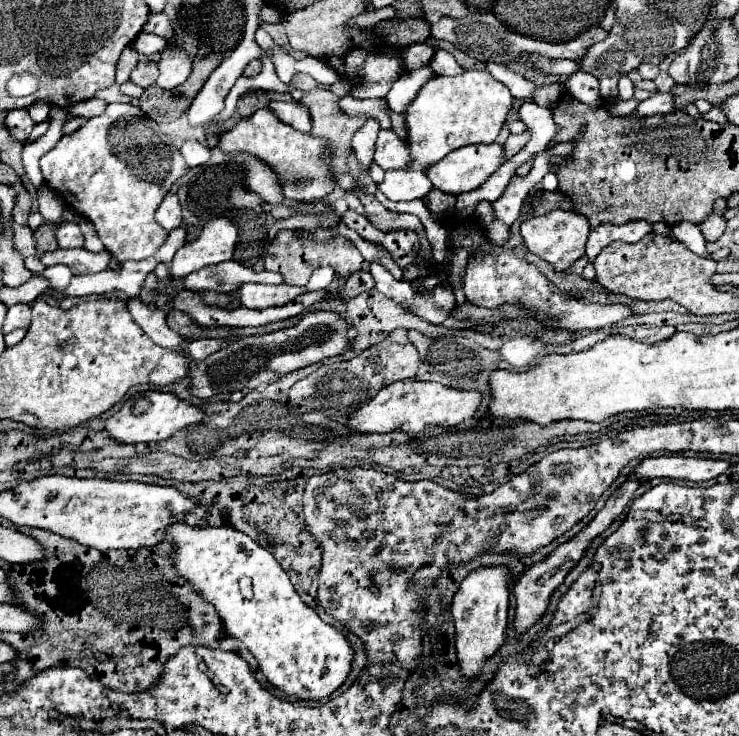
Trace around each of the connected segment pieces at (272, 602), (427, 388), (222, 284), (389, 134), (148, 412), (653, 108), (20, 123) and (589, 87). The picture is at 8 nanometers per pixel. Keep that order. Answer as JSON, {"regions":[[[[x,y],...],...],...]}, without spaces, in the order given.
{"regions":[[[[173,524],[167,530],[167,538],[175,542],[173,562],[175,568],[181,572],[183,578],[189,578],[189,584],[207,600],[211,602],[219,616],[223,618],[225,630],[239,638],[251,654],[255,654],[259,662],[259,672],[281,692],[293,694],[301,700],[321,700],[331,696],[335,690],[343,686],[351,672],[353,664],[353,646],[349,638],[337,628],[319,618],[319,614],[307,606],[287,576],[287,572],[279,566],[271,552],[261,548],[255,540],[245,536],[235,528],[193,528],[187,524]]],[[[401,380],[401,382],[395,382],[393,386],[387,386],[369,404],[355,410],[347,426],[359,434],[387,434],[387,432],[401,430],[409,436],[417,436],[427,426],[451,428],[461,424],[463,420],[475,414],[475,410],[479,408],[479,402],[481,402],[481,392],[475,392],[475,390],[465,392],[465,390],[447,388],[439,382]]],[[[235,260],[221,262],[217,266],[205,266],[184,278],[185,288],[193,292],[212,290],[215,292],[233,292],[241,284],[259,282],[259,284],[283,284],[283,276],[277,272],[255,272]]],[[[381,130],[377,138],[377,148],[375,148],[375,164],[381,166],[383,170],[405,170],[409,168],[409,150],[405,150],[405,142],[399,140],[399,136],[393,130]]],[[[153,390],[129,398],[117,414],[105,420],[103,426],[109,432],[109,438],[113,438],[119,444],[139,444],[139,442],[149,444],[149,442],[161,442],[171,434],[175,434],[177,430],[189,424],[197,424],[201,420],[203,420],[203,412],[199,408],[179,400],[175,394]]],[[[655,92],[651,98],[643,100],[633,116],[653,116],[653,114],[667,114],[667,112],[673,112],[675,110],[675,96],[669,94],[669,92]]],[[[25,108],[25,110],[11,110],[5,122],[7,122],[9,132],[13,134],[13,138],[17,138],[17,140],[21,140],[21,142],[27,140],[27,136],[31,134],[31,130],[33,130],[33,126],[35,126],[35,122],[31,120],[27,108]]],[[[577,72],[569,76],[567,80],[569,92],[579,100],[589,106],[599,106],[601,104],[601,94],[599,94],[599,80],[593,78],[593,74],[587,72]]]]}

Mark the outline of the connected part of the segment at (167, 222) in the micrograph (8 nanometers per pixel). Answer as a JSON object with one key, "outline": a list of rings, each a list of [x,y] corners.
{"outline":[[[167,194],[167,196],[165,196],[165,200],[161,202],[161,206],[159,206],[159,210],[157,210],[157,222],[159,222],[167,232],[171,232],[171,230],[175,230],[175,228],[181,226],[183,216],[181,216],[181,206],[179,206],[177,196],[173,196],[173,194]]]}

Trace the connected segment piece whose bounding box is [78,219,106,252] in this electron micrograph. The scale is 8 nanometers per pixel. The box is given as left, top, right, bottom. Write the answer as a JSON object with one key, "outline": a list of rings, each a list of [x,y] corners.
{"outline":[[[85,219],[78,222],[85,238],[84,248],[90,251],[100,252],[106,250],[101,240],[98,238],[94,225]]]}

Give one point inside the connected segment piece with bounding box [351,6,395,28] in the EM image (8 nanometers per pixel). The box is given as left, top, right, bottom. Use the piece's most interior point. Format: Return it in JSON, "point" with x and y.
{"point":[369,18]}

